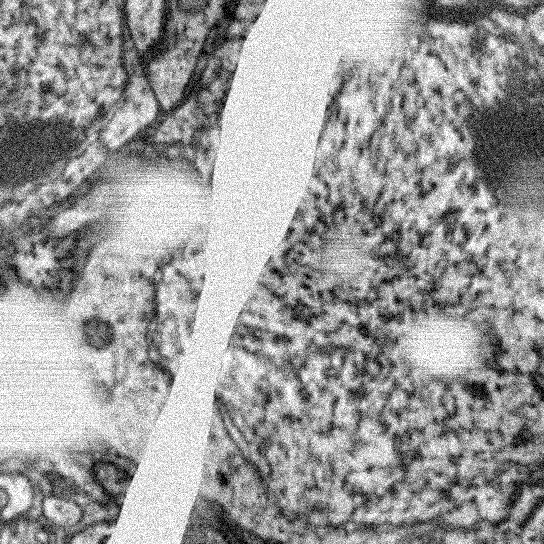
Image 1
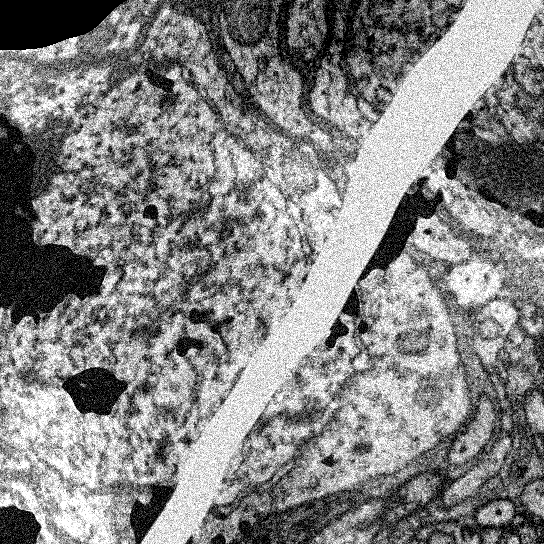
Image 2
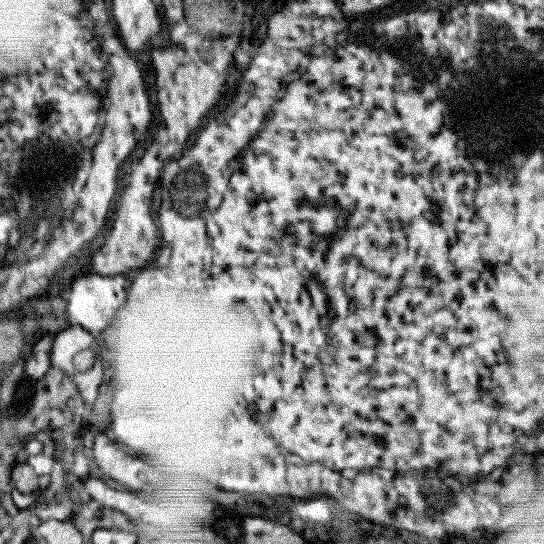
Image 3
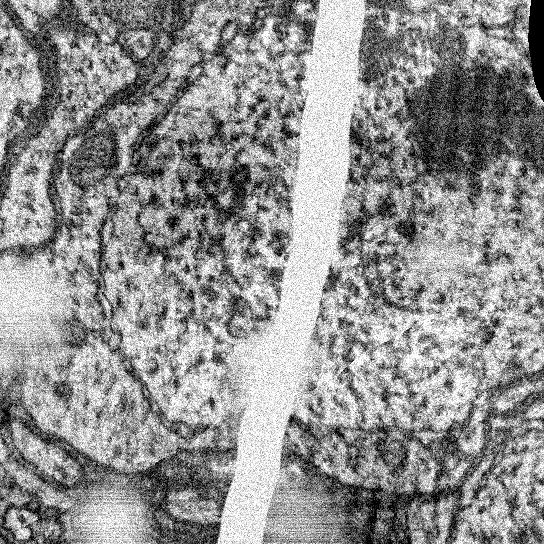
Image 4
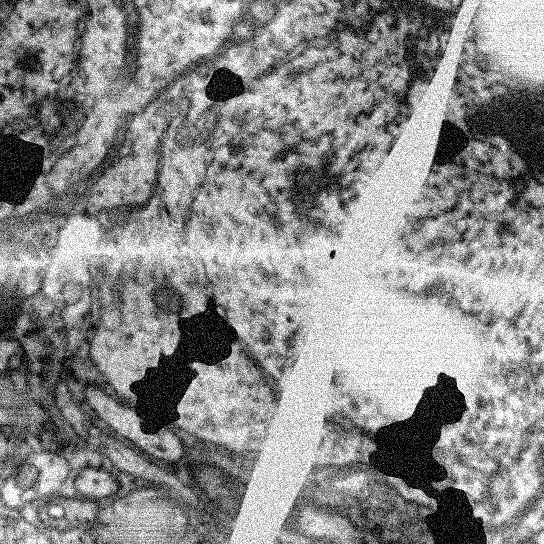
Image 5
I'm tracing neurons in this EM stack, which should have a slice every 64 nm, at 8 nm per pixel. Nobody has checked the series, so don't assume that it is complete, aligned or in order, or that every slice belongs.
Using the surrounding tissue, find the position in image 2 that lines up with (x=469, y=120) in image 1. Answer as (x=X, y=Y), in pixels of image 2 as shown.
(x=54, y=140)

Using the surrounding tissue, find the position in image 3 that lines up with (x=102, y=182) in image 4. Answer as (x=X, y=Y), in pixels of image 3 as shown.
(x=201, y=210)

